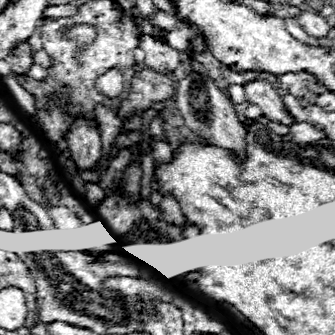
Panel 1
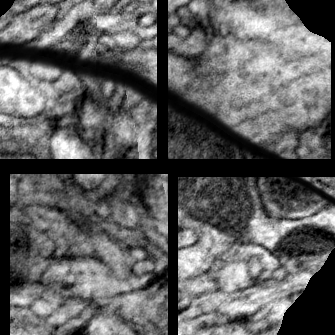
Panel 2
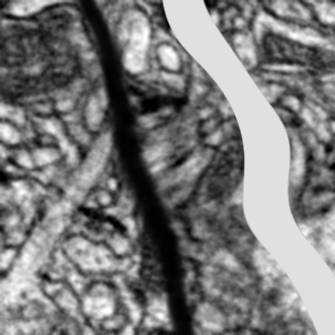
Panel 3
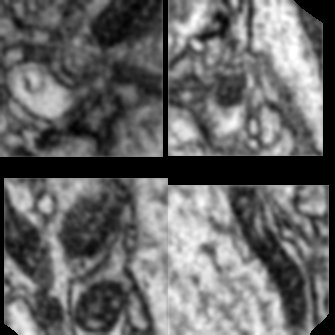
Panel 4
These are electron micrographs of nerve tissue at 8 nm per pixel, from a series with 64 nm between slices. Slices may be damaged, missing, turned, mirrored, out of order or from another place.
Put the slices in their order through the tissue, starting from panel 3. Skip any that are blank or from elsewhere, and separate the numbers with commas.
3, 2, 1, 4

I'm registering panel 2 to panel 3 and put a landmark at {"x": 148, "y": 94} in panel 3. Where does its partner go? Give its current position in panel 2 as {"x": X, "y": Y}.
{"x": 66, "y": 108}

